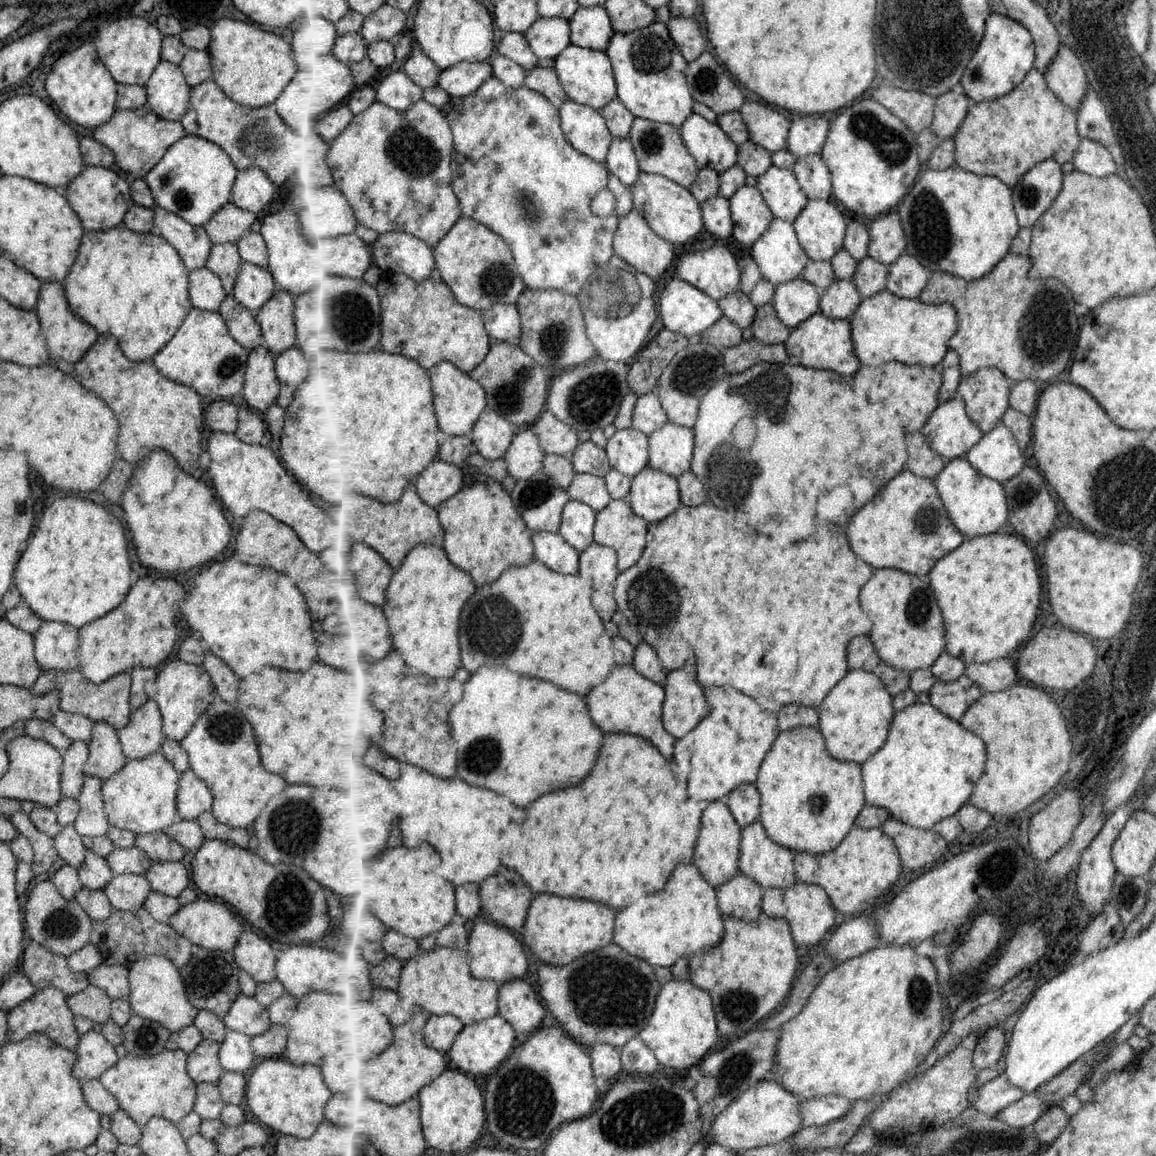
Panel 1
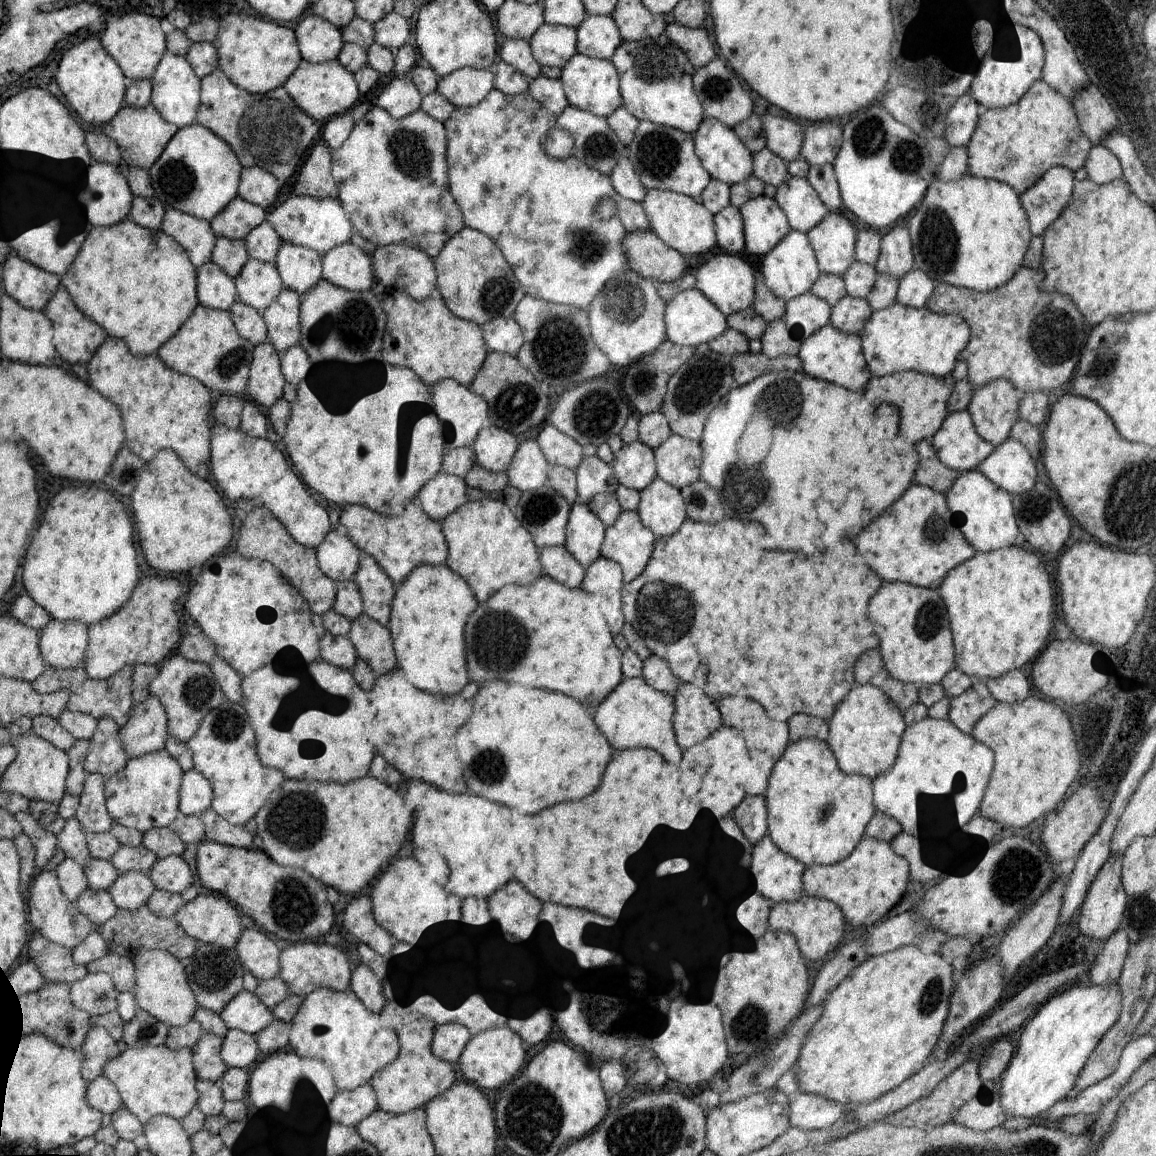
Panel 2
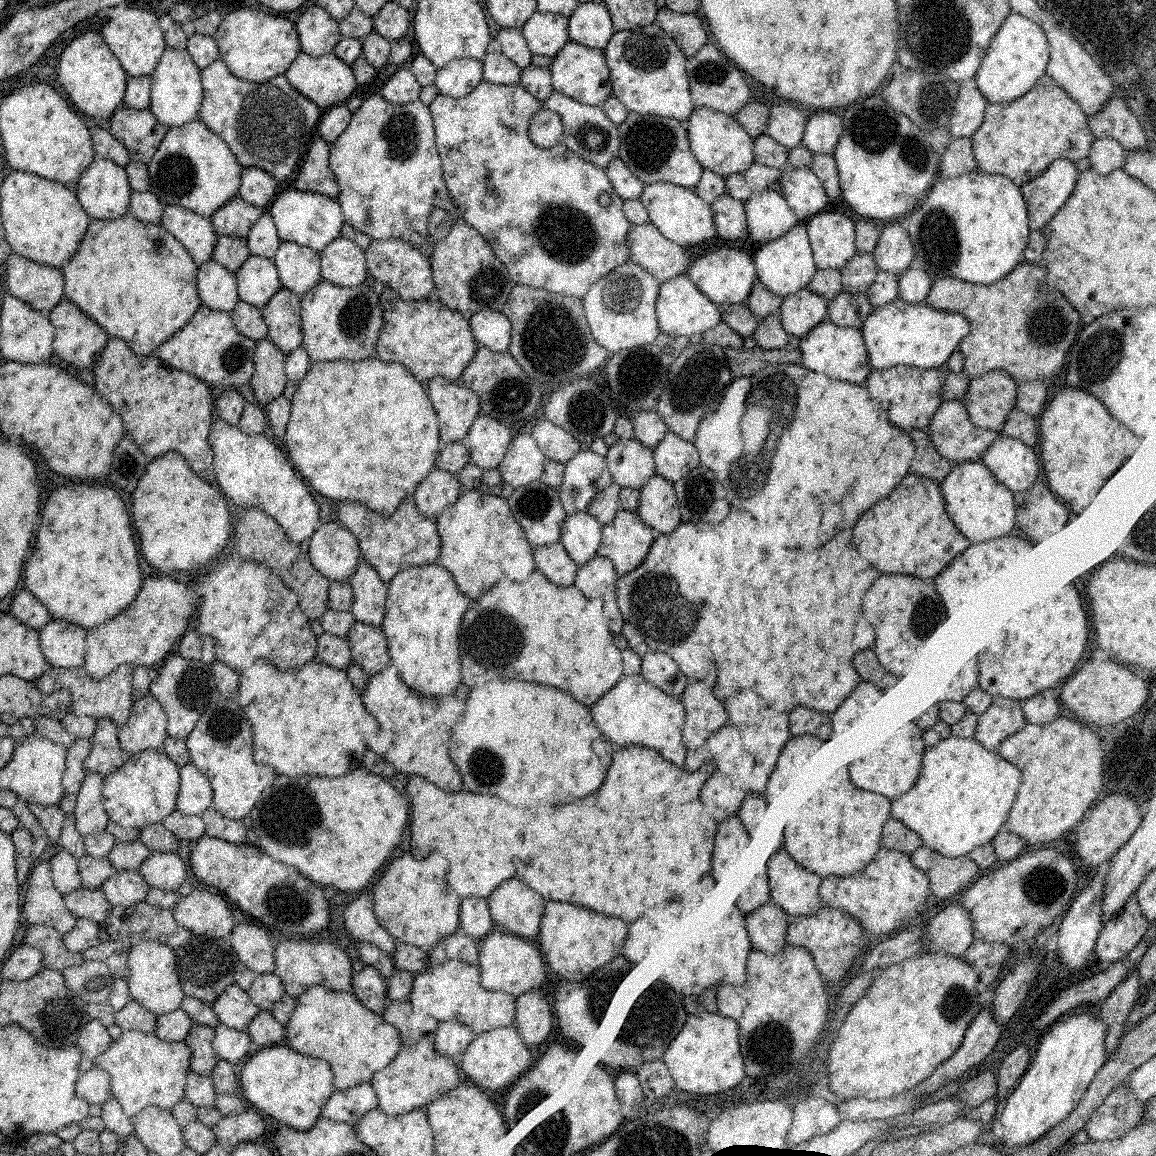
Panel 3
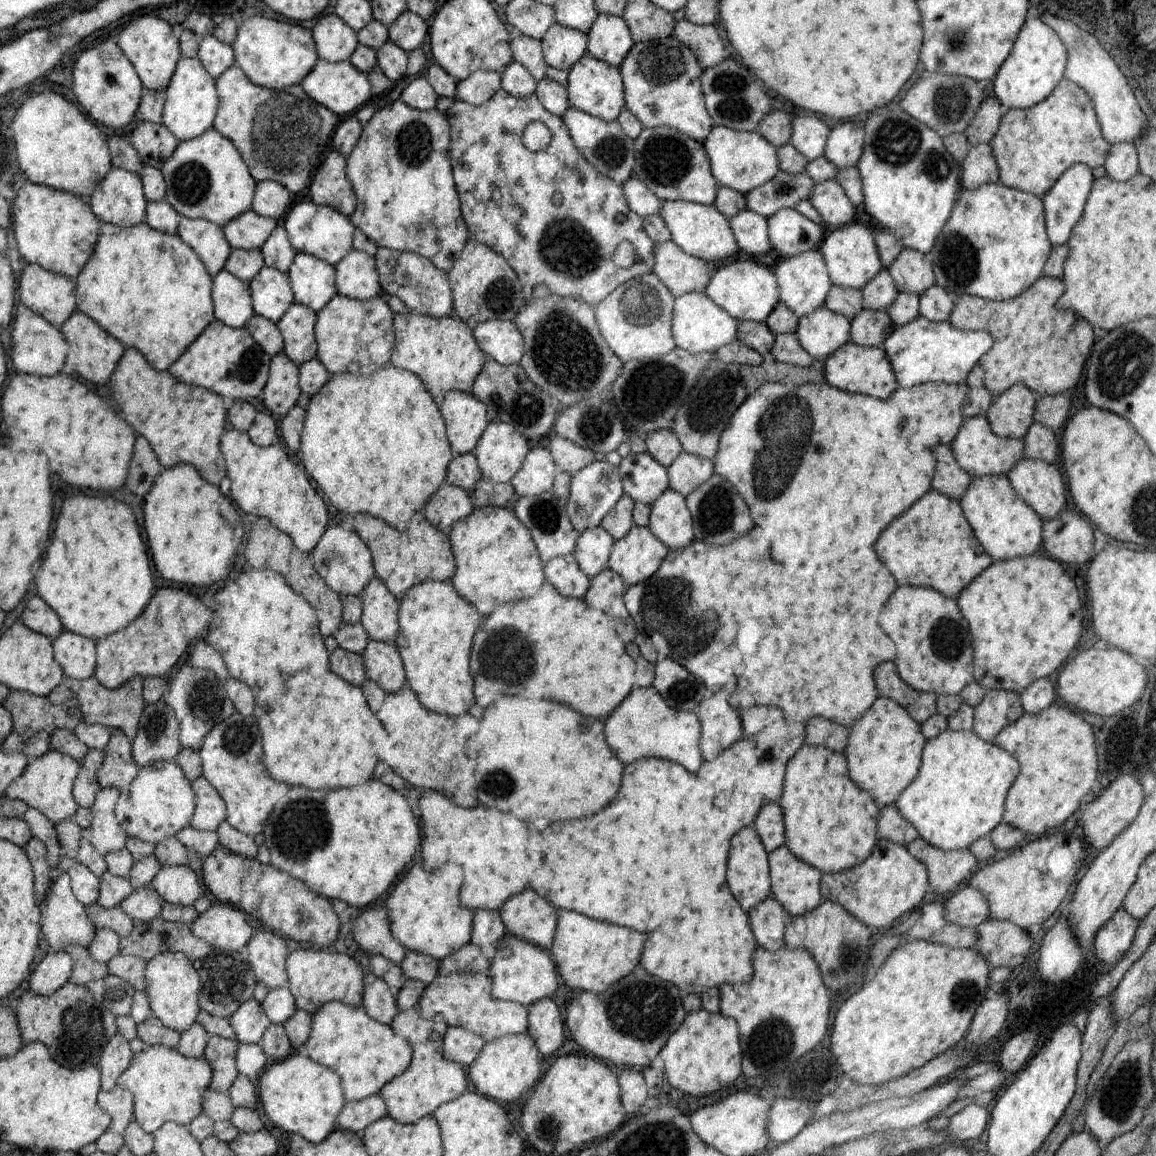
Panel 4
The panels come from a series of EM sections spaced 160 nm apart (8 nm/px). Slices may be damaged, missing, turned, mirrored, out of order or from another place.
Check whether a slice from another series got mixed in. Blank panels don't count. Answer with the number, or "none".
none

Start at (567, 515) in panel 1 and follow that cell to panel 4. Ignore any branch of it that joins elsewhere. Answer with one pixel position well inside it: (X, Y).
(595, 546)

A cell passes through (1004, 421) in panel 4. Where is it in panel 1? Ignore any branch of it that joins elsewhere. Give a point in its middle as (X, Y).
(987, 393)

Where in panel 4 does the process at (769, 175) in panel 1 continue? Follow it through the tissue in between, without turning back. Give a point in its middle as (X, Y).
(837, 210)

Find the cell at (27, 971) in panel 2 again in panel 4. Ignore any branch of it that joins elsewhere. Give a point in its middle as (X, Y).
(54, 971)

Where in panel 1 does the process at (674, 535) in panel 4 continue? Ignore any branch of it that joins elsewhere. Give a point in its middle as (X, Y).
(653, 495)

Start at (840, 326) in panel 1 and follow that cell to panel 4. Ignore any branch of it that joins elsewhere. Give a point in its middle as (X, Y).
(855, 369)

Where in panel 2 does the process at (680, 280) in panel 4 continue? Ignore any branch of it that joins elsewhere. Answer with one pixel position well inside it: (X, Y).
(647, 256)

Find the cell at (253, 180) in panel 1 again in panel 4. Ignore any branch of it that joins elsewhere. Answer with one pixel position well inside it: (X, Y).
(271, 200)

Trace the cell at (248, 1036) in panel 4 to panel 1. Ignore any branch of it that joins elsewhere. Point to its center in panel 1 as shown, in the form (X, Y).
(245, 1015)

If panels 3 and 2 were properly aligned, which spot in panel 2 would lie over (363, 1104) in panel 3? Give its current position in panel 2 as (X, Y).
(368, 1109)

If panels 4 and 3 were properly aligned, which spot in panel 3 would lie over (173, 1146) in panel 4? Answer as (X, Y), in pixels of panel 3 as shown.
(159, 1133)

